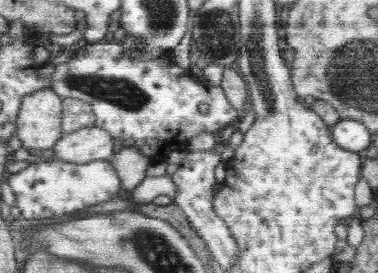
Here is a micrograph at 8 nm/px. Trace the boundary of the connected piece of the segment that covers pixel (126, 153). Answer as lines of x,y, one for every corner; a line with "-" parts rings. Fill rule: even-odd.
123,147
108,160
113,162
120,174
124,194
135,189
146,178
145,170
151,163
150,157
145,157
136,147

